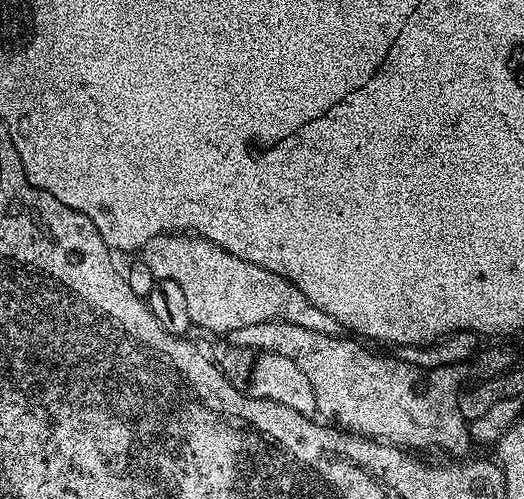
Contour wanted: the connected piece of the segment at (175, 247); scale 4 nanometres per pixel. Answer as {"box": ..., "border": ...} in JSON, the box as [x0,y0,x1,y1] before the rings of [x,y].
{"box":[142,232,342,336],"border":[[[165,232],[148,239],[148,243],[142,247],[142,254],[144,254],[144,266],[153,275],[156,280],[174,280],[178,284],[178,288],[182,288],[182,292],[186,296],[186,312],[190,312],[190,320],[192,326],[198,328],[201,326],[204,330],[209,330],[212,334],[224,334],[230,336],[238,328],[246,328],[250,324],[262,324],[263,322],[289,322],[290,324],[298,324],[302,328],[310,328],[314,332],[322,332],[323,334],[340,334],[342,327],[340,320],[334,316],[326,316],[326,312],[322,308],[314,308],[314,304],[310,304],[307,294],[300,291],[300,287],[292,283],[290,278],[283,278],[278,276],[275,270],[267,270],[262,268],[258,262],[247,262],[242,260],[236,254],[231,254],[229,250],[218,244],[214,244],[210,238],[202,238],[192,232]]]}

